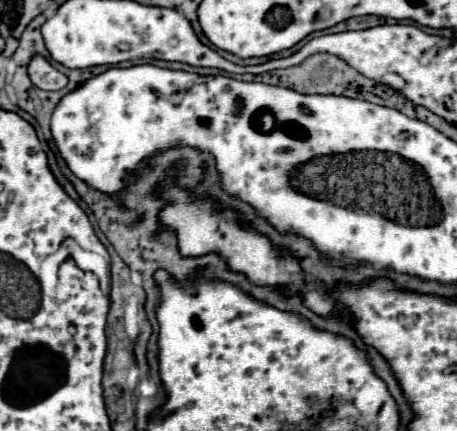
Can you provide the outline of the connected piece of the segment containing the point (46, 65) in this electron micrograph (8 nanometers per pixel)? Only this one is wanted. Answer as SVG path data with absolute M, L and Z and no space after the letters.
M36 54L32 56L30 64L28 64L28 76L32 80L32 84L40 90L58 90L64 88L68 84L68 78L58 72L44 56Z

